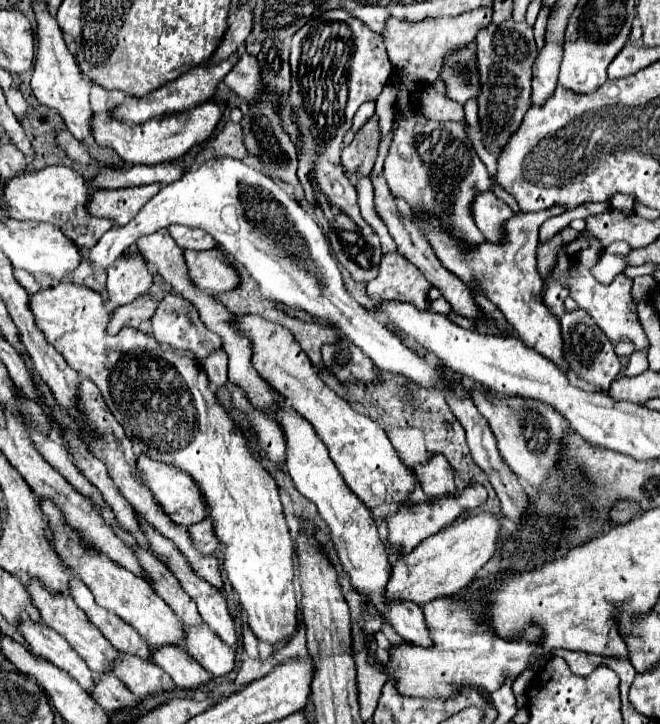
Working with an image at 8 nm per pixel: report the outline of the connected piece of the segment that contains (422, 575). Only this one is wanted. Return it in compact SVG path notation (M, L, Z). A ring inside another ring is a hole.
M488 511L472 513L458 525L448 525L446 529L434 533L434 537L422 541L412 553L398 557L398 561L392 567L386 597L424 605L438 597L456 595L496 555L498 537L500 537L498 515Z

